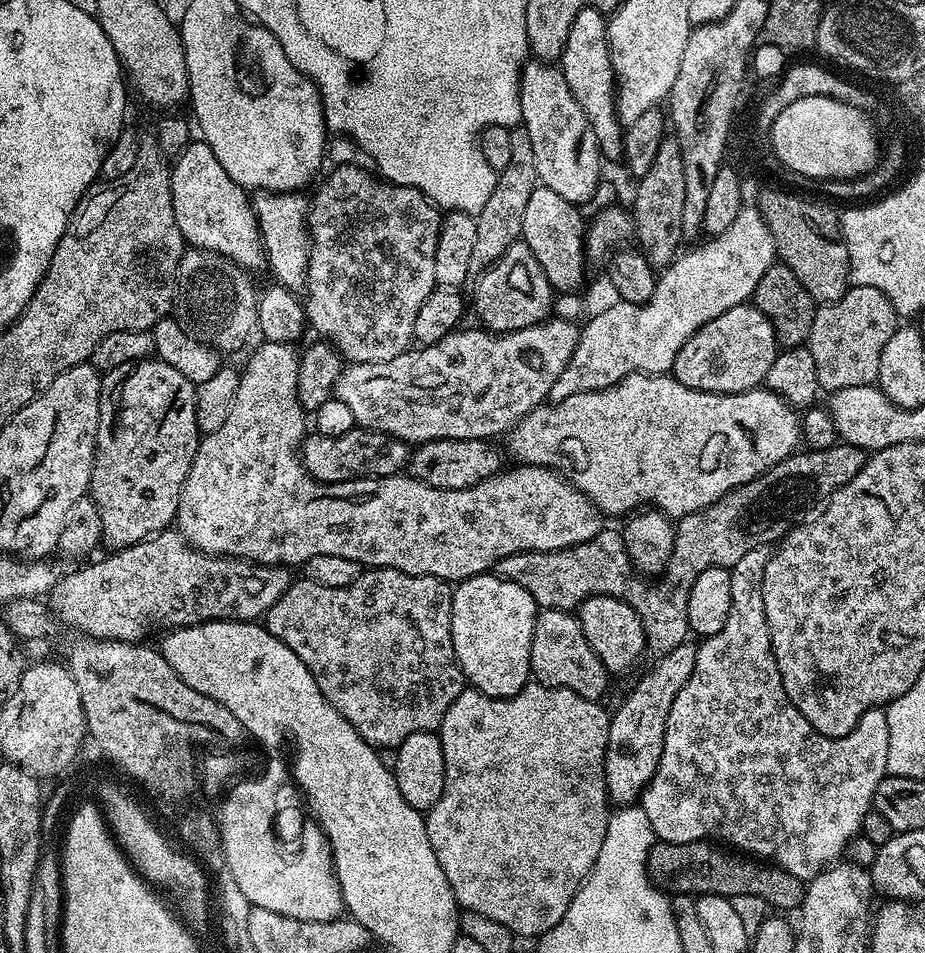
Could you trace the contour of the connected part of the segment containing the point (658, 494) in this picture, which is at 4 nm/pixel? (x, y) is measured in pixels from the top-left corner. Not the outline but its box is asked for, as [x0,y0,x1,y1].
[507,372,801,518]

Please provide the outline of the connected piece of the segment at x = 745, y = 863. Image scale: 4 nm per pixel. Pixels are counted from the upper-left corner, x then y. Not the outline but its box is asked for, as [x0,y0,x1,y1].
[648,840,806,910]

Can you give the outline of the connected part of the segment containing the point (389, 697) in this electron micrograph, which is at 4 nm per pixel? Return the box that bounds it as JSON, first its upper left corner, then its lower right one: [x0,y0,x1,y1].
[266,568,466,748]

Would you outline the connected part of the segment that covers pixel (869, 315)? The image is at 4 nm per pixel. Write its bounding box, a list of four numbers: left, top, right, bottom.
[806,284,898,394]

